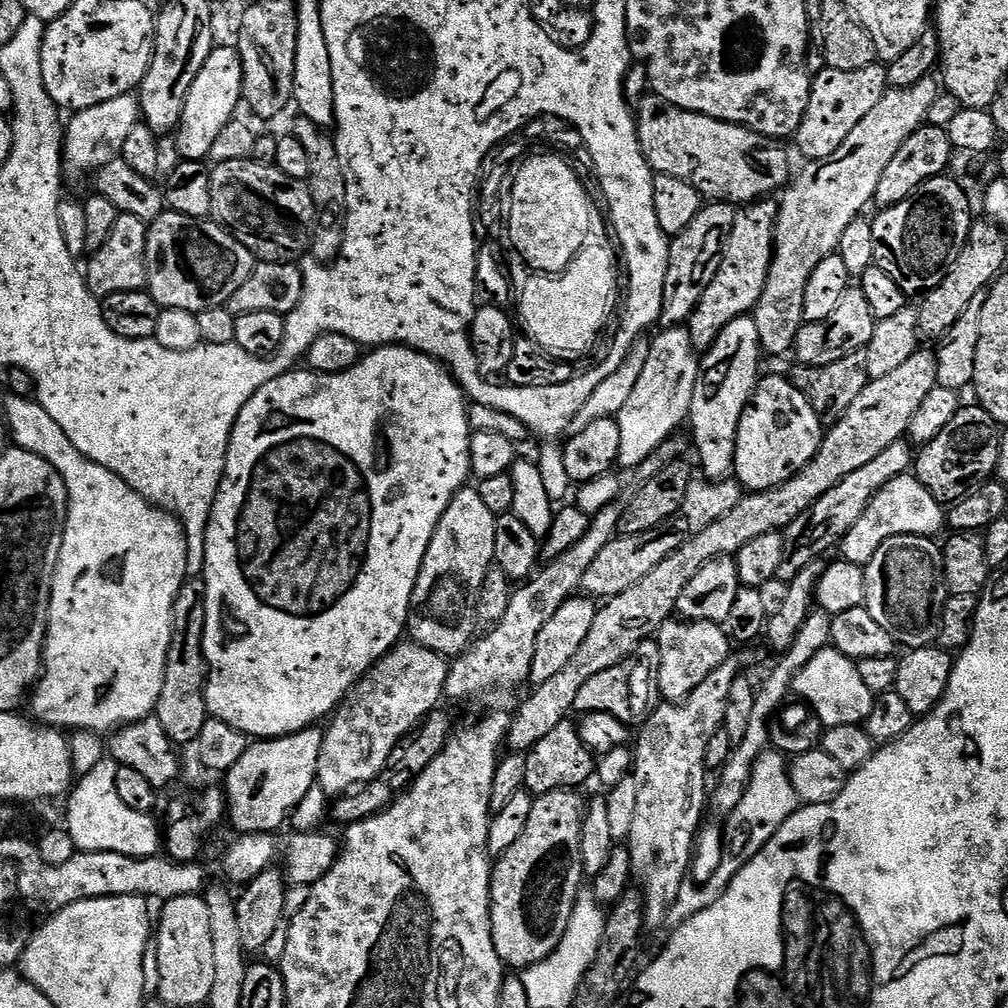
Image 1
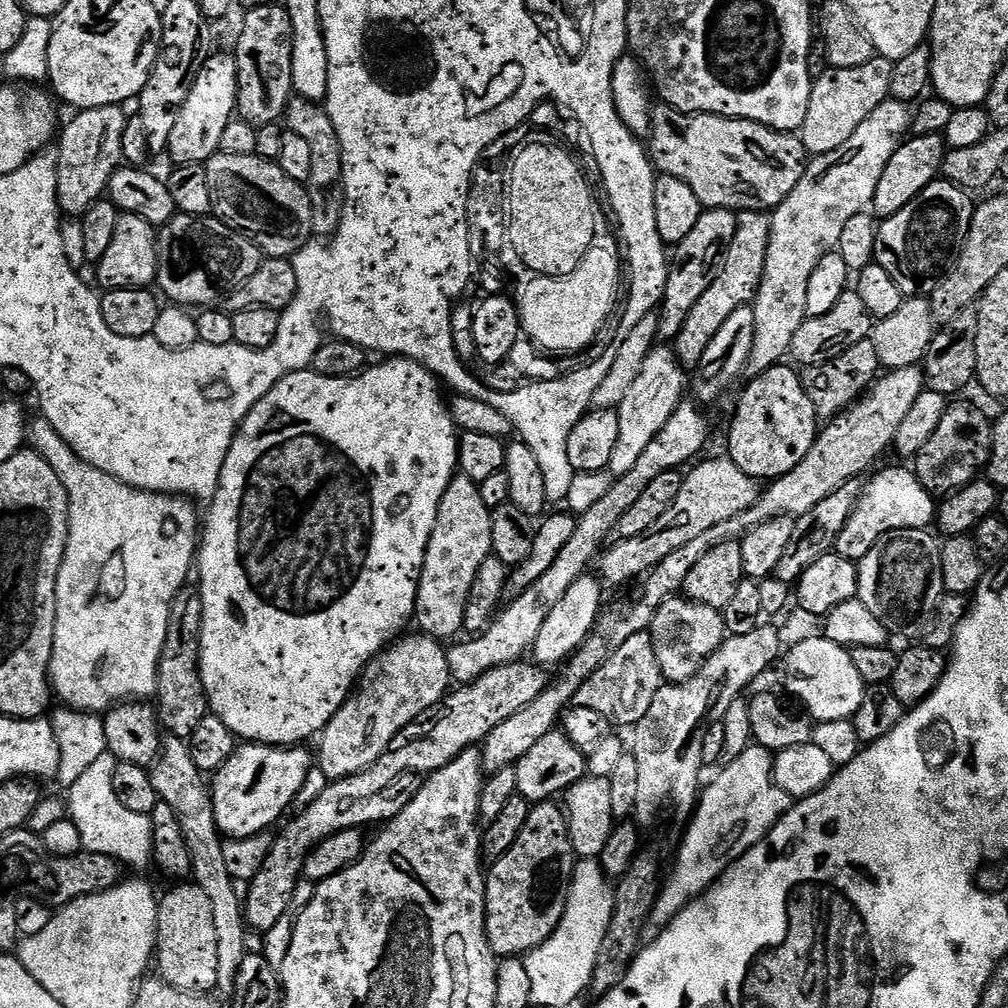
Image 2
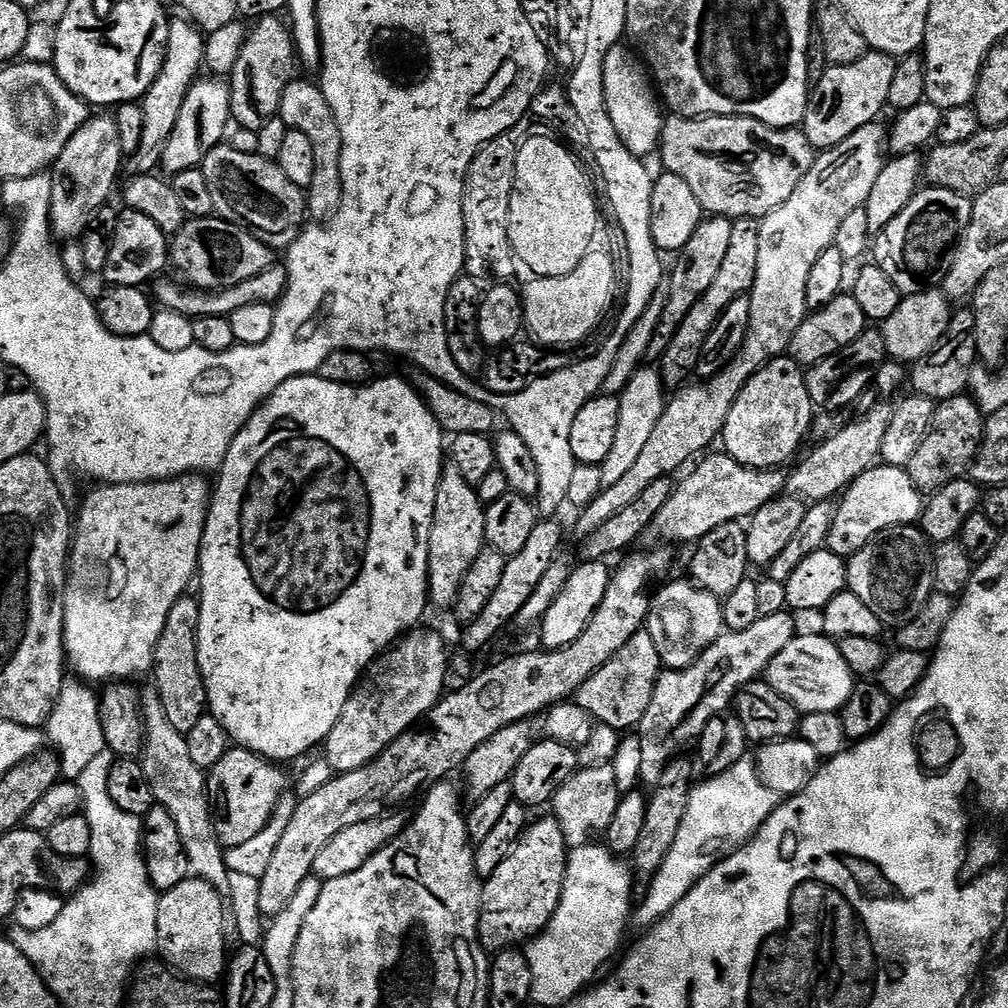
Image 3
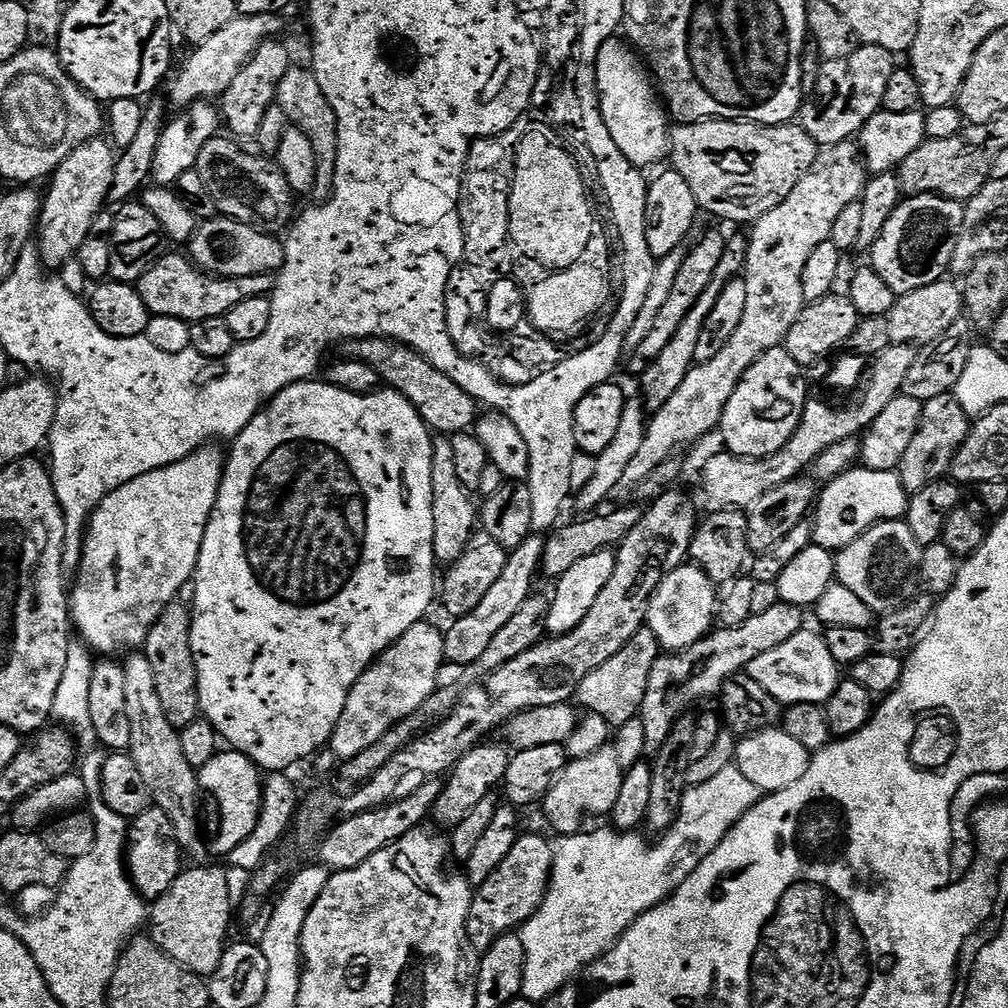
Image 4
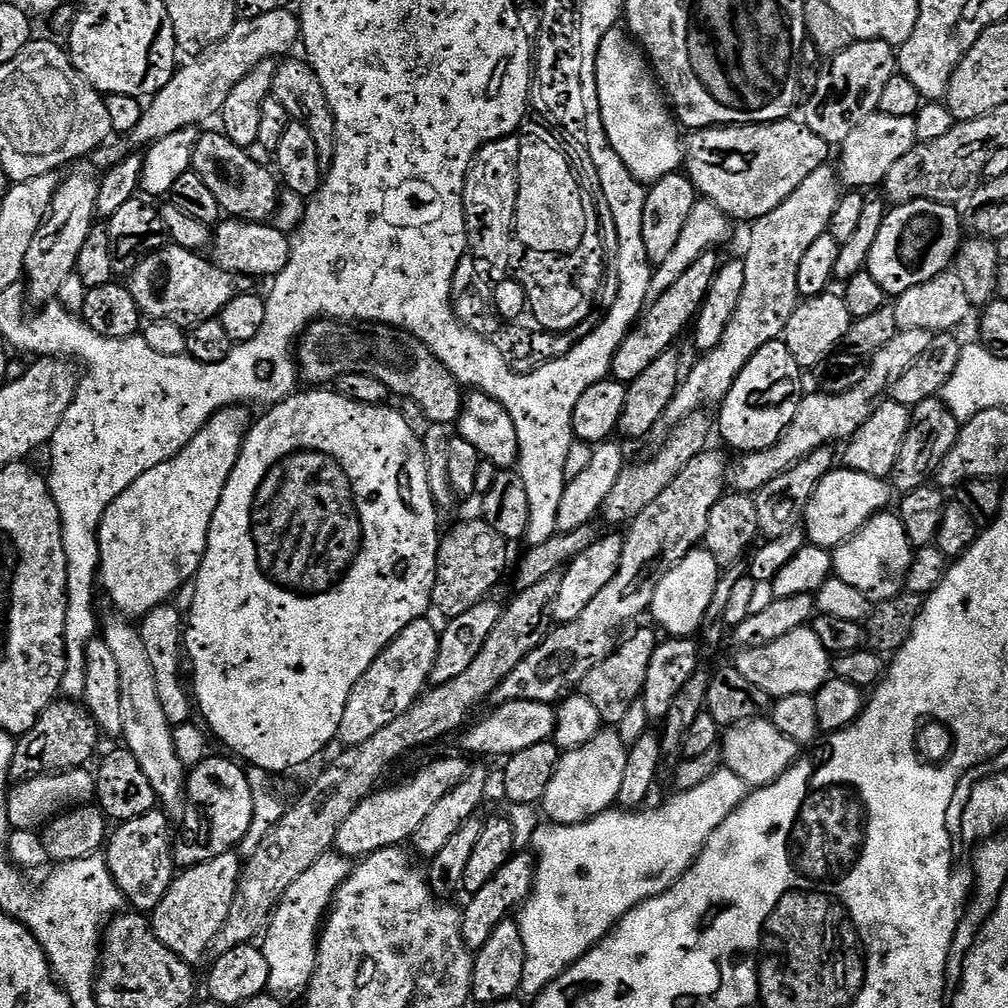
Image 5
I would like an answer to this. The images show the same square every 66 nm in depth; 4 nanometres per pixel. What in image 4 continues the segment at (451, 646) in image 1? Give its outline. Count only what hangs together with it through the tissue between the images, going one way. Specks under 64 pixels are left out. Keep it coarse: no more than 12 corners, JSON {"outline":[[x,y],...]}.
{"outline":[[447,436],[432,441],[434,554],[447,566],[478,528]]}

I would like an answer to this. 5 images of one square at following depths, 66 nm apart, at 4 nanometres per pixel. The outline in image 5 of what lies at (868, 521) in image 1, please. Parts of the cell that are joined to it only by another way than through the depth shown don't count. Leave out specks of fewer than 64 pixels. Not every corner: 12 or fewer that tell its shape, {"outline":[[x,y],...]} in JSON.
{"outline":[[847,466],[818,482],[807,543],[834,550],[889,507],[887,479]]}

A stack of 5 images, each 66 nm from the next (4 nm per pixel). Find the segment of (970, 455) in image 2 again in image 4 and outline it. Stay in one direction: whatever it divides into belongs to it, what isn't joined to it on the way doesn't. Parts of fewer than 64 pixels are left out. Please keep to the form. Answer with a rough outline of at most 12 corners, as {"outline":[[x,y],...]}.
{"outline":[[955,395],[923,401],[898,475],[913,494],[951,473],[970,418]]}

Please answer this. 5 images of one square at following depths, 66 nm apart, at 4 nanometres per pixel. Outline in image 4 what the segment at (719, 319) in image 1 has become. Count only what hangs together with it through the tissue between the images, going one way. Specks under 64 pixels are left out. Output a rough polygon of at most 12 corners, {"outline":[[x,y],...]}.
{"outline":[[748,240],[725,243],[722,262],[674,338],[639,377],[658,411],[697,363],[702,326],[728,281],[743,273]]}

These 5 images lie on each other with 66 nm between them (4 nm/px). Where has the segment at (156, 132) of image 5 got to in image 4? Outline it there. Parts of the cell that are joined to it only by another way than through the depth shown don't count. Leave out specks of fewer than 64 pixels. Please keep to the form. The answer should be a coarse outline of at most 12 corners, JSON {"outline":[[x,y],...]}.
{"outline":[[237,14],[171,77],[173,109],[223,96],[277,14]]}

